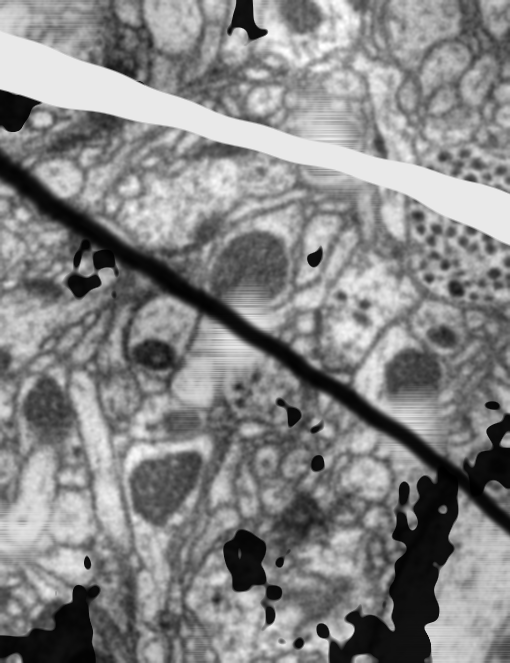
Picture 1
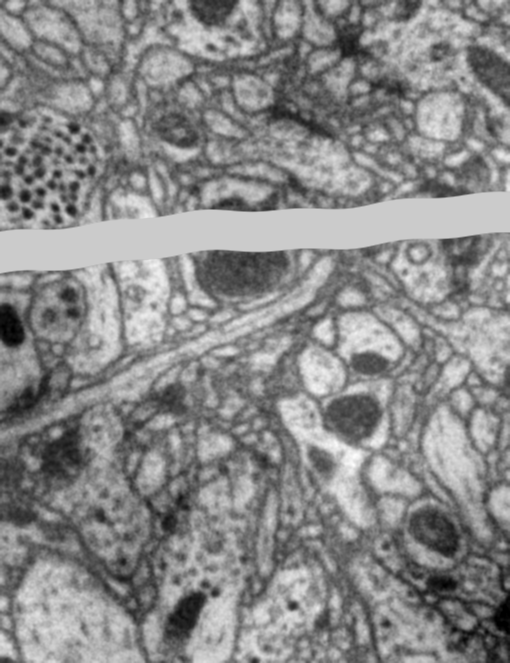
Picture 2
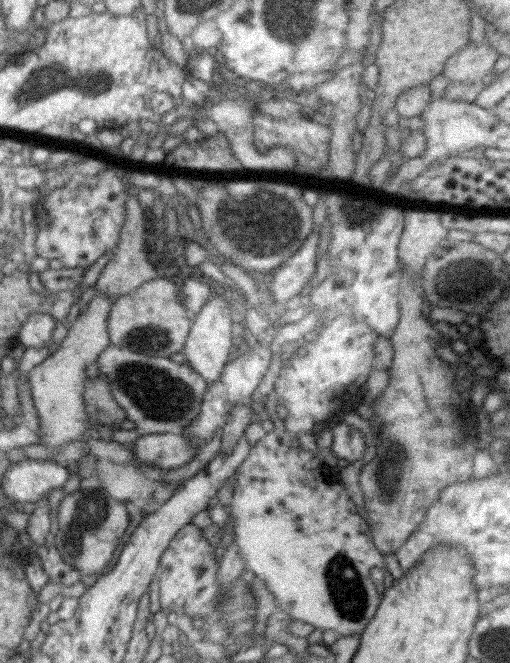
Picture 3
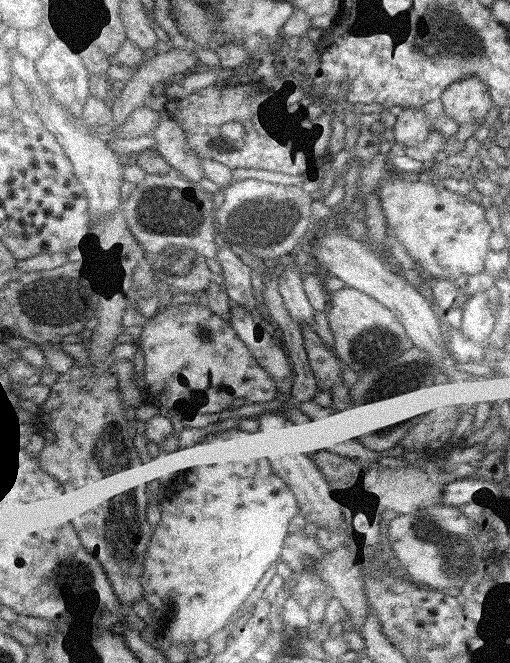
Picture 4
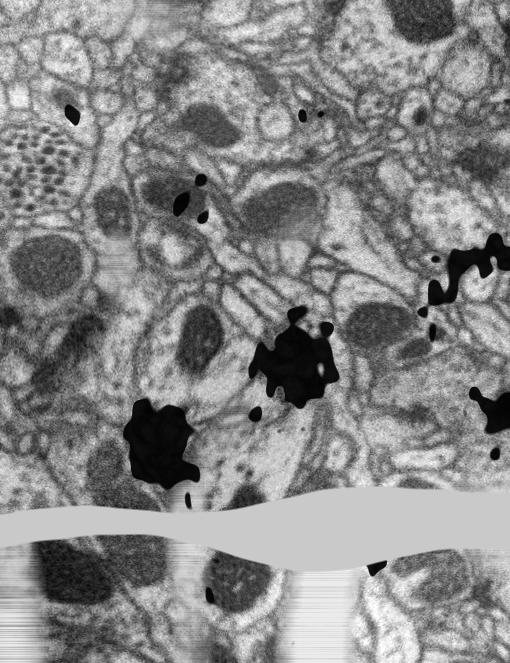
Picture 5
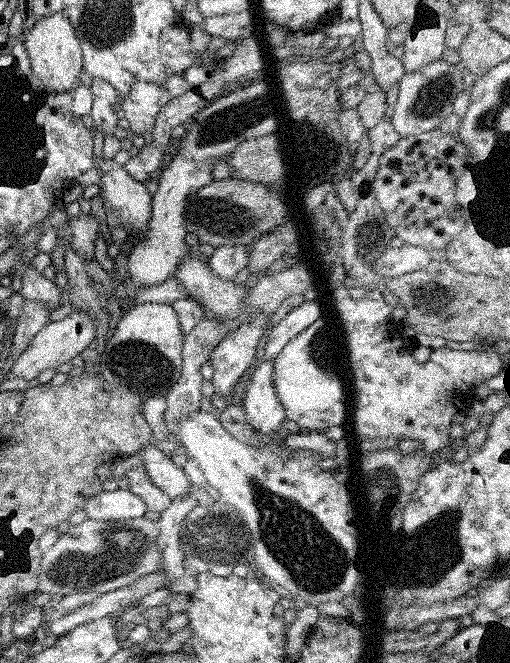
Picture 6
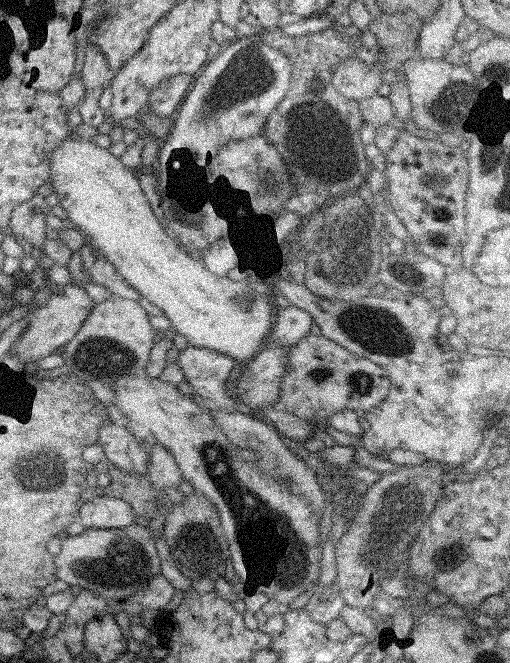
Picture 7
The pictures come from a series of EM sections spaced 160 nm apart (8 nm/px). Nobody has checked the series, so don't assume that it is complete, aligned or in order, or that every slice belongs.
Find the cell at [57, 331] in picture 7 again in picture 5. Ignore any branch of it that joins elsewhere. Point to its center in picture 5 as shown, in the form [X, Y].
[501, 338]

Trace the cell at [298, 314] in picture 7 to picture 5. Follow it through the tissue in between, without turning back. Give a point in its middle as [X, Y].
[236, 306]

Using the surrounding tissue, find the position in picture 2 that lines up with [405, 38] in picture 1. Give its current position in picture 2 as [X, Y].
[98, 11]

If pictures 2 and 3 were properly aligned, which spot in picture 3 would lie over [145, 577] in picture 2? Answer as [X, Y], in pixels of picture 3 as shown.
[376, 539]

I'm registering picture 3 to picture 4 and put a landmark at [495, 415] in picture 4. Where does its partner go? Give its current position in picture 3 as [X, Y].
[25, 396]

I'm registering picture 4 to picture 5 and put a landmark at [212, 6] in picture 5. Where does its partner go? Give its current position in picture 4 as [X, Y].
[206, 30]

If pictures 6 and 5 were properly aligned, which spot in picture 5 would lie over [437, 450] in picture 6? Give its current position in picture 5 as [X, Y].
[48, 450]

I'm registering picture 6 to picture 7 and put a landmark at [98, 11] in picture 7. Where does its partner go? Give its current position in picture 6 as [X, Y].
[102, 7]

